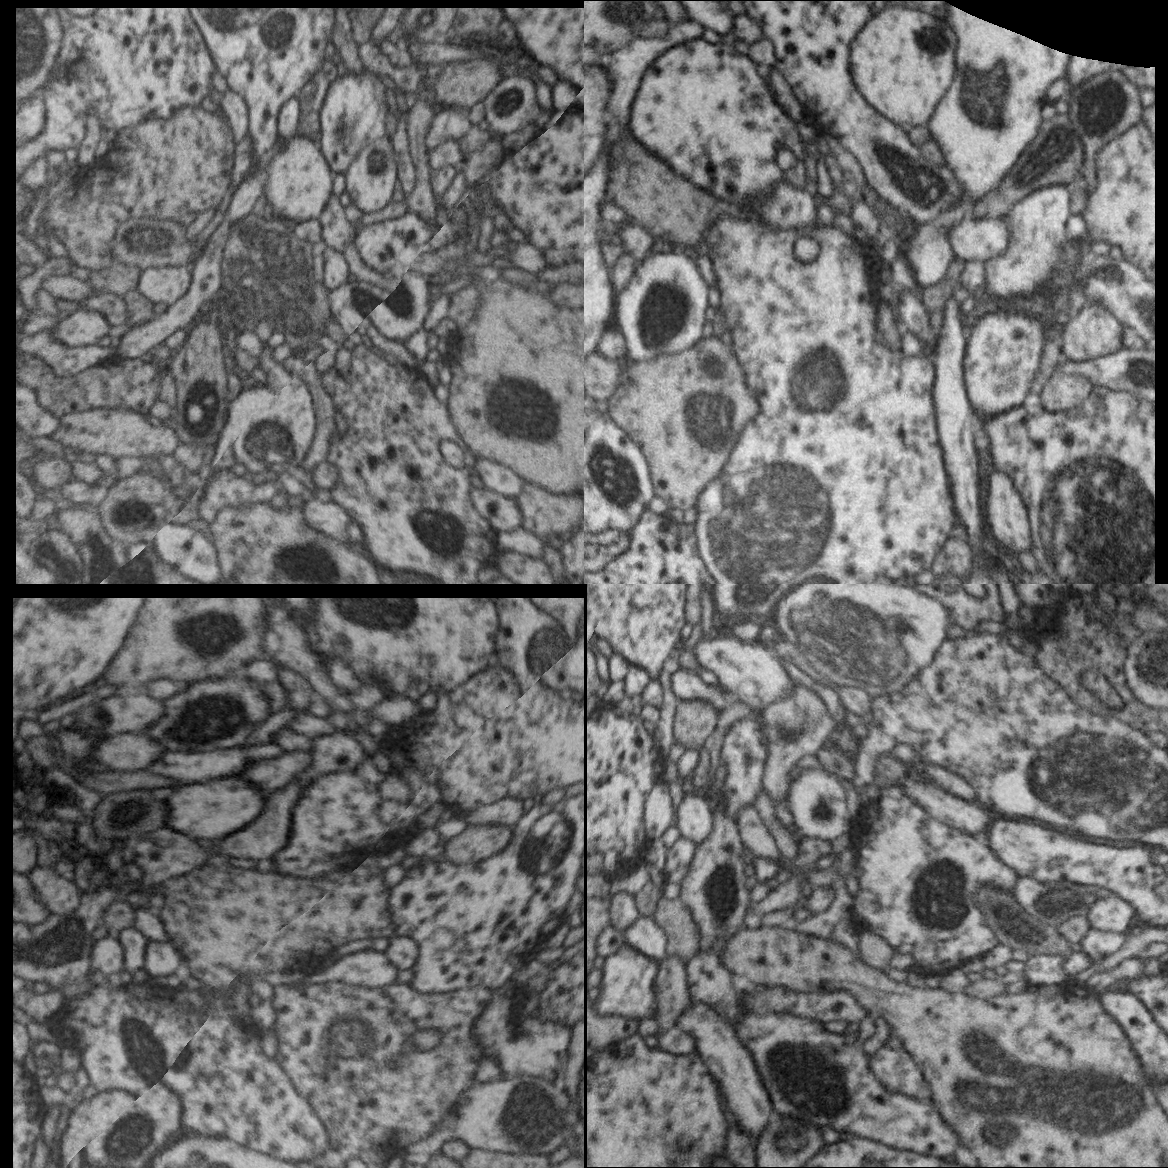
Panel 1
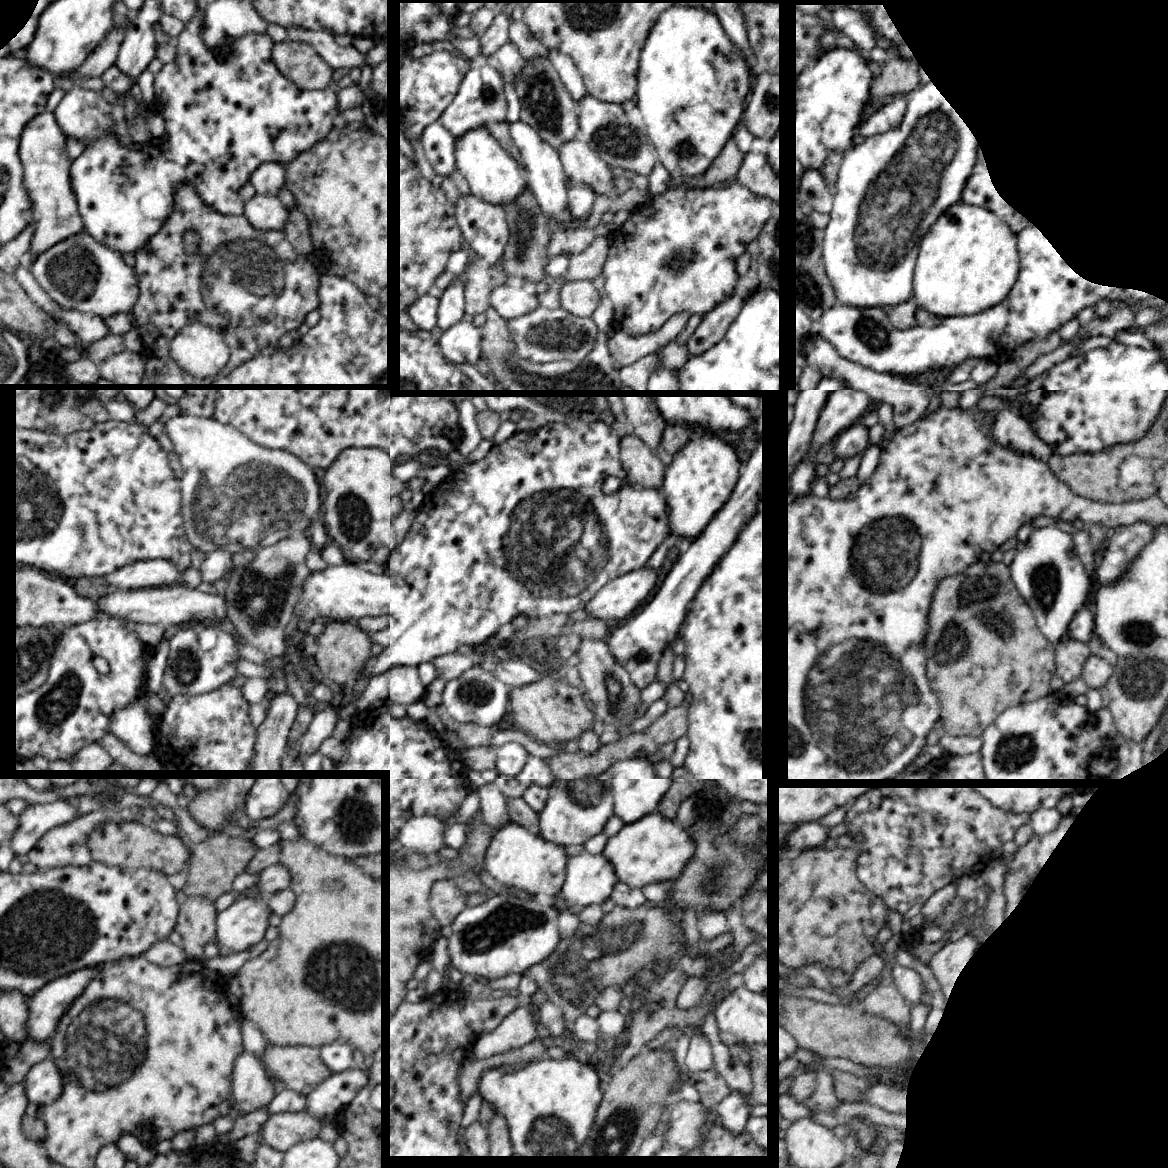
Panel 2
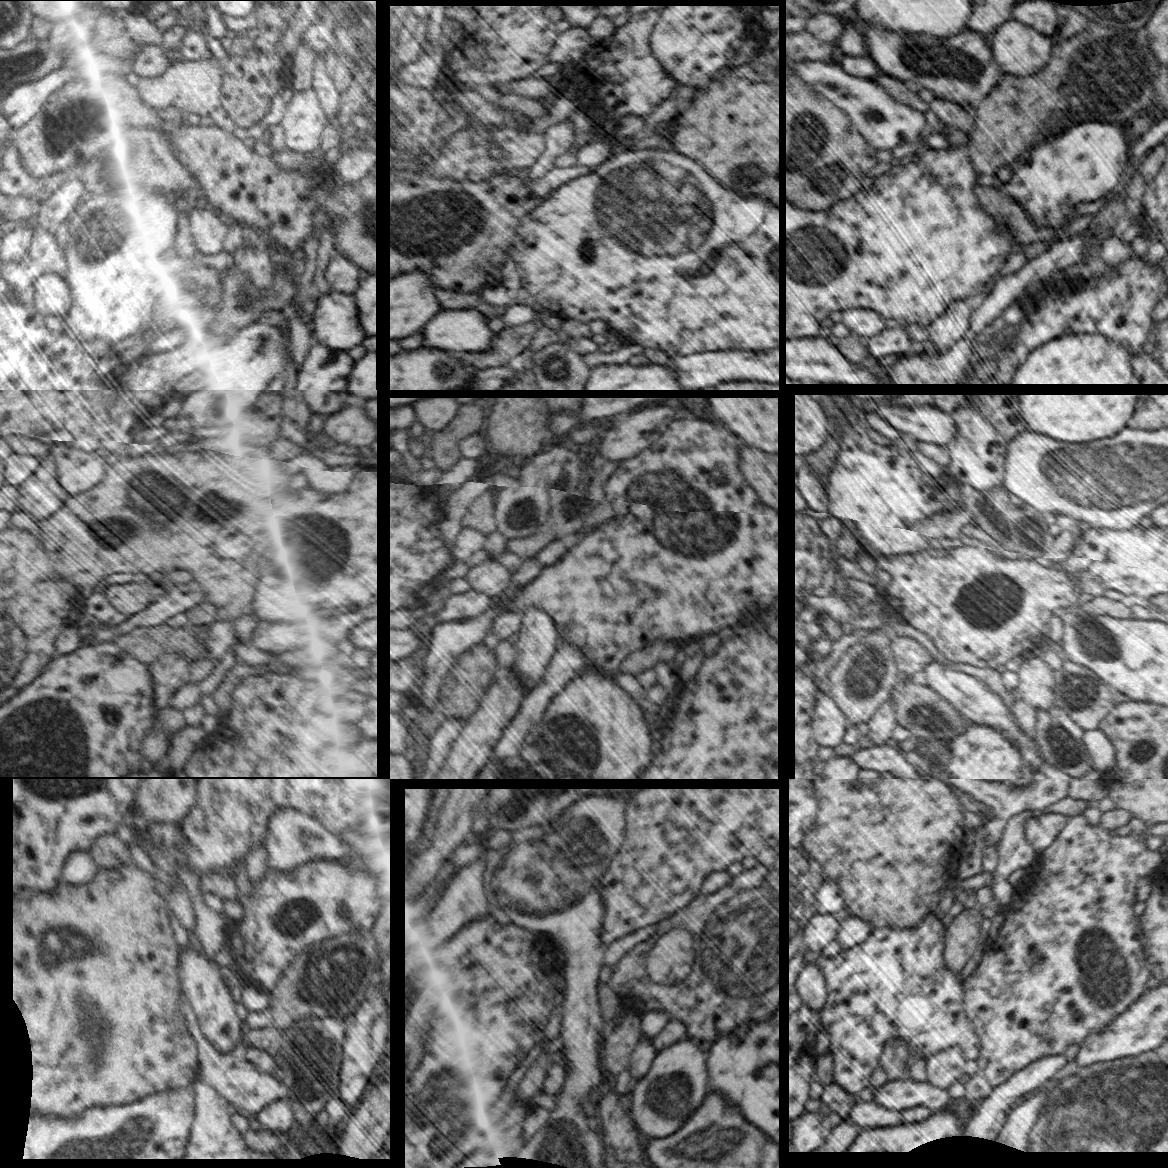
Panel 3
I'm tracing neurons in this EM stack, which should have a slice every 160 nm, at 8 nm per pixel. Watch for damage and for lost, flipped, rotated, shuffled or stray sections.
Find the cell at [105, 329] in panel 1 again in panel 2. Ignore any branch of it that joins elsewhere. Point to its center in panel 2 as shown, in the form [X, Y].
[816, 1149]

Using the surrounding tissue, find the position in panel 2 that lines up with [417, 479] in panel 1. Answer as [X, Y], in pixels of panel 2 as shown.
[408, 1084]

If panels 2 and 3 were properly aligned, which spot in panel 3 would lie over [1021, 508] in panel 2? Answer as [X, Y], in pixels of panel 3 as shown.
[920, 180]

